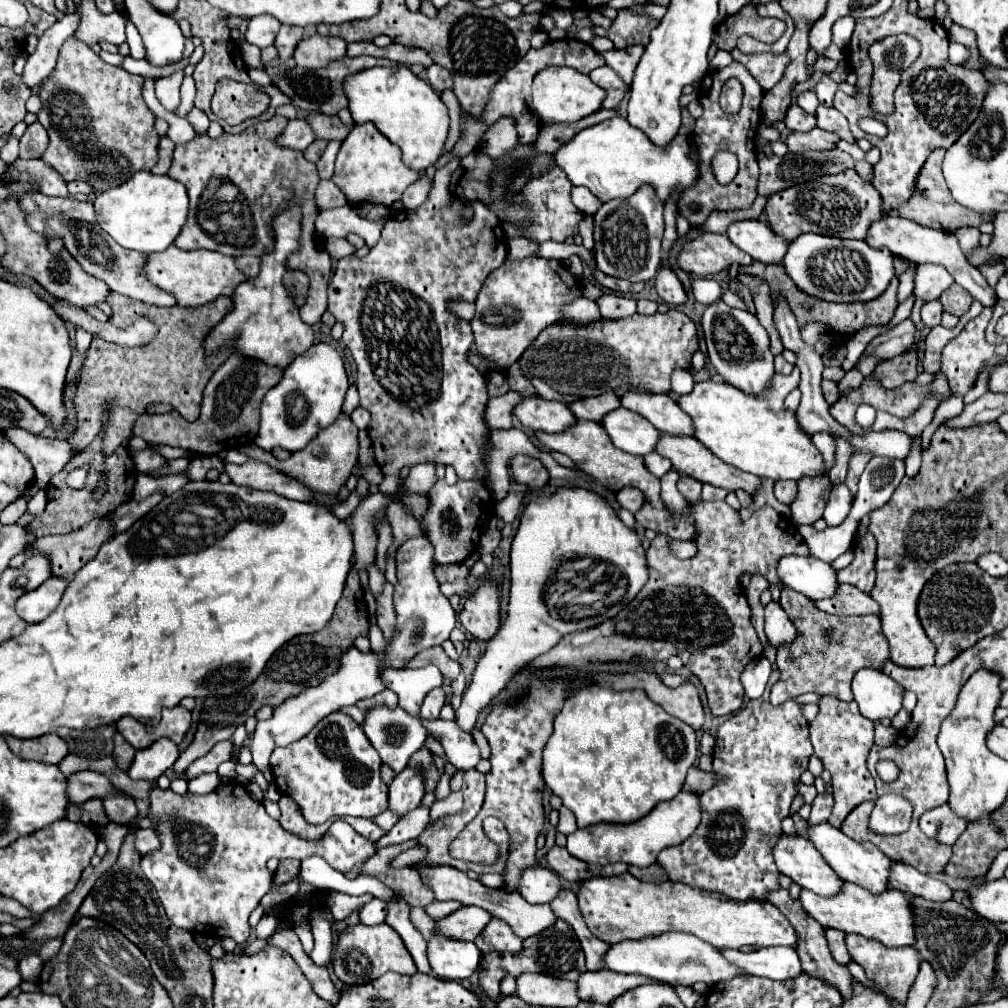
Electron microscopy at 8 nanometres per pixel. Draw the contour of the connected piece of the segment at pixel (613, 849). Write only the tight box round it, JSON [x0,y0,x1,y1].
[567,791,701,867]

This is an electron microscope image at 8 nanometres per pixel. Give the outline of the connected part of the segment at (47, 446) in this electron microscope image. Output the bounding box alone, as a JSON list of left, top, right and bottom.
[5,429,73,502]

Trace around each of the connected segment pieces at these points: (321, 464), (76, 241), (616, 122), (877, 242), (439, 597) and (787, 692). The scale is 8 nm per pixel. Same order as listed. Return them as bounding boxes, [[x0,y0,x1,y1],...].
[[241,413,359,493],[21,193,175,307],[555,117,699,203],[865,215,997,307],[387,529,455,669],[771,587,889,705]]

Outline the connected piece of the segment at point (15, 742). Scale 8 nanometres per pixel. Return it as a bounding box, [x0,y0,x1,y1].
[5,733,67,763]

